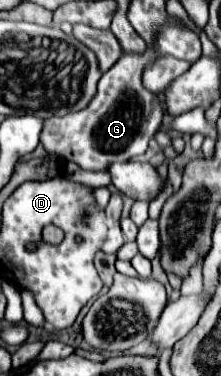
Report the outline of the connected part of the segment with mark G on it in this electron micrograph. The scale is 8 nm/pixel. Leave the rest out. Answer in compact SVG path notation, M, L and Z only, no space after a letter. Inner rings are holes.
M176 18L164 24L164 28L154 36L152 44L146 46L142 54L122 54L120 60L102 74L98 82L98 94L92 98L88 108L80 112L70 112L62 118L48 118L40 142L48 154L76 162L84 170L106 170L112 162L126 162L132 156L146 152L150 138L162 126L164 108L156 92L148 92L142 84L142 72L152 60L160 56L174 56L178 60L188 60L190 64L202 56L198 34L190 28L178 28Z

